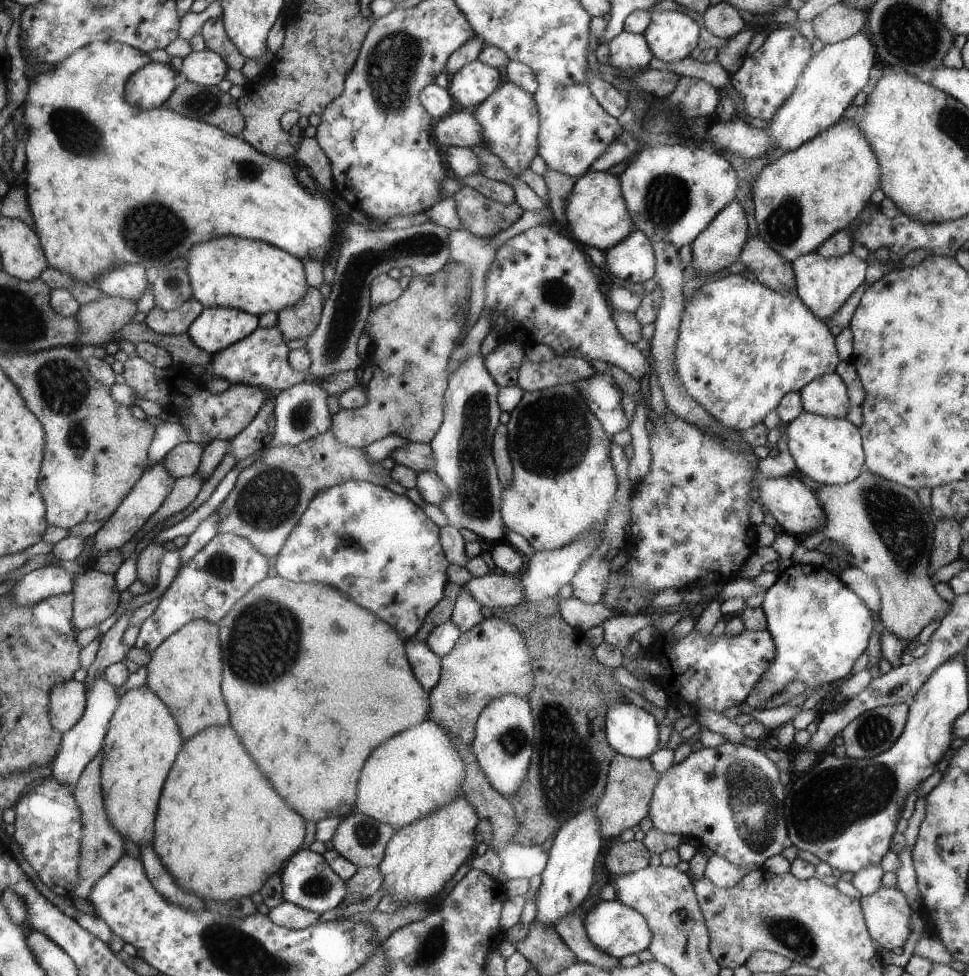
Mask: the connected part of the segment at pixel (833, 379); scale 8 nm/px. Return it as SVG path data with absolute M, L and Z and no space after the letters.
M837 374L817 376L799 391L802 411L830 418L844 418L849 400L843 380Z

